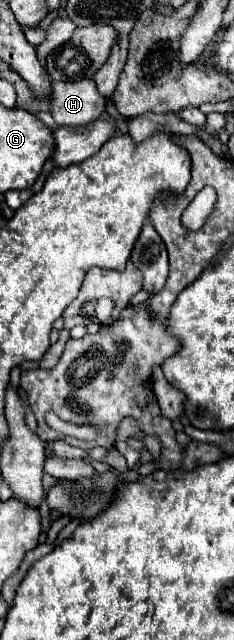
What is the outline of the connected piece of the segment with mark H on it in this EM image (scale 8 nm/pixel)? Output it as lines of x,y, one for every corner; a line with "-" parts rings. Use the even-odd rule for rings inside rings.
81,79
77,83
53,81
53,95
49,99
49,111
57,125
87,125
99,119
99,115
105,111
105,97
97,91
97,85
93,79

